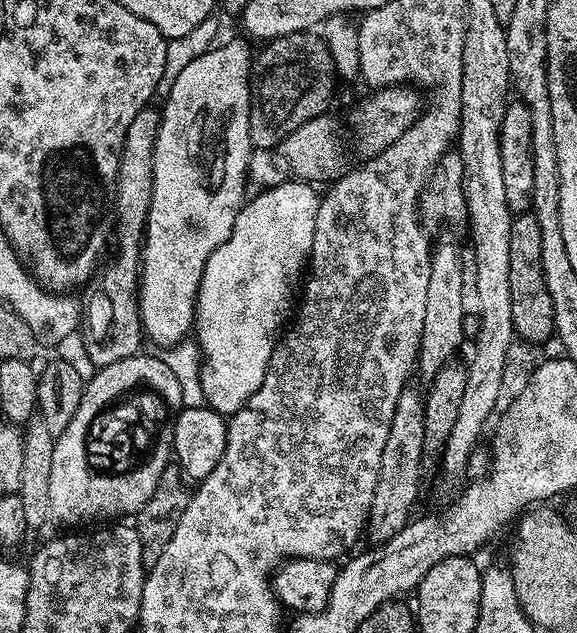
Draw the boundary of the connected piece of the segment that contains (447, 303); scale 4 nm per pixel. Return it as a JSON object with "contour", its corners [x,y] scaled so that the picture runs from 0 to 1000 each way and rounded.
{"contour":[[[782,381],[756,385],[747,397],[744,455],[737,472],[737,517],[730,523],[724,588],[754,597],[766,581],[790,569],[789,556],[802,545],[802,412]]]}

